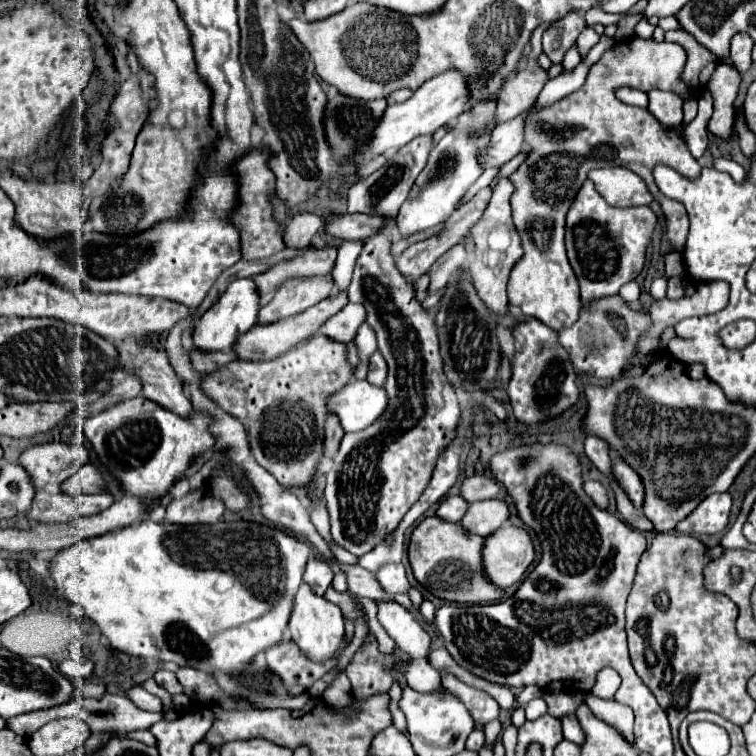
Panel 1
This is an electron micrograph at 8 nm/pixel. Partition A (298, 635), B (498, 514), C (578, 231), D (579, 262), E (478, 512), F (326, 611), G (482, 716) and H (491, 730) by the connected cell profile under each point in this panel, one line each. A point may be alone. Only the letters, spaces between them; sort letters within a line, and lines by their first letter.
A F
B E
C D
G
H

